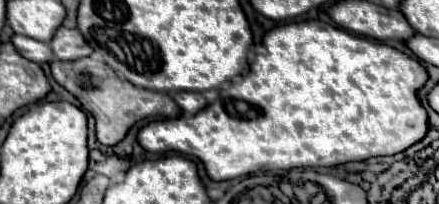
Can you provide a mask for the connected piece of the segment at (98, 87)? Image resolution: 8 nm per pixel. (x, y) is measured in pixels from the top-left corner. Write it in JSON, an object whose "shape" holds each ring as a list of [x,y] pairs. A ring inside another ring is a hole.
{"shape":[[[93,56],[73,60],[73,62],[53,60],[51,74],[63,88],[67,88],[83,104],[85,110],[89,110],[93,114],[95,124],[97,124],[97,140],[107,146],[115,146],[117,142],[121,142],[123,136],[127,134],[127,130],[141,118],[179,116],[181,114],[181,108],[171,100],[171,96],[153,92],[153,90],[145,90],[145,88],[137,88],[137,86],[129,84],[127,80],[121,80],[105,62],[101,62]]]}

